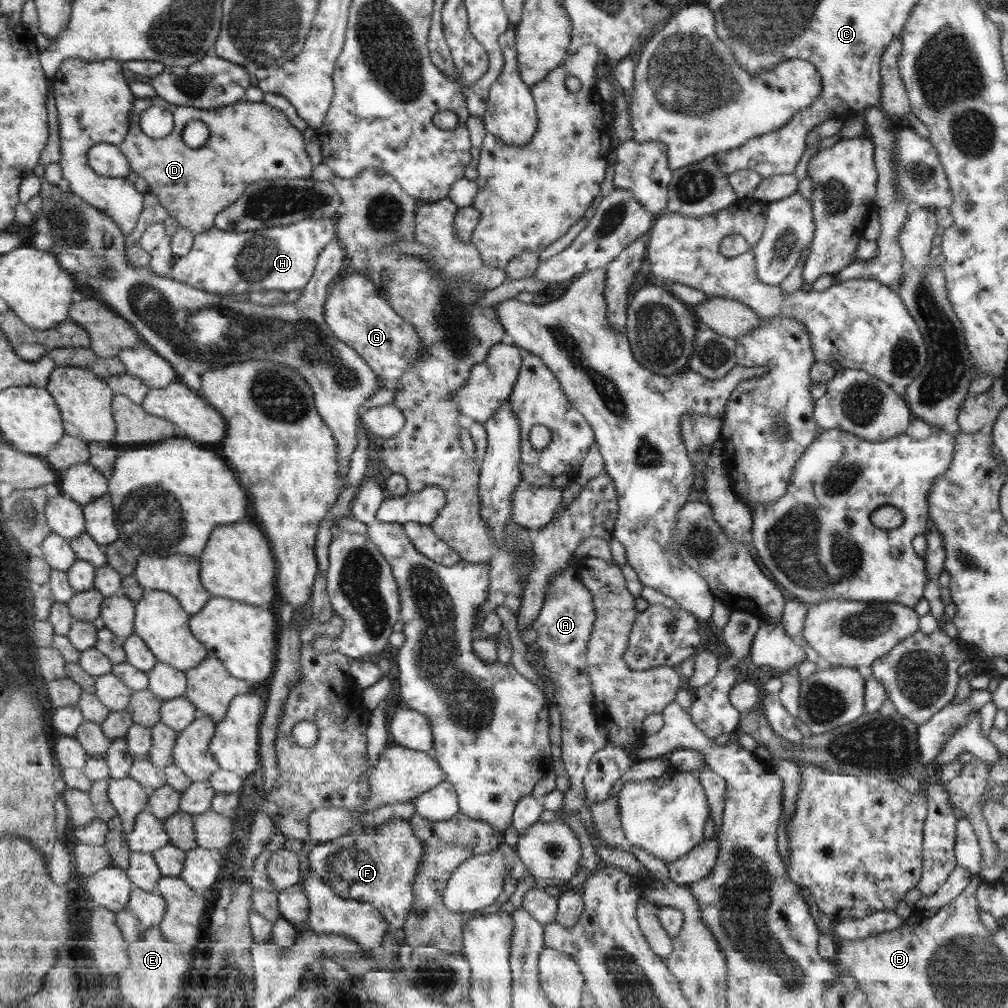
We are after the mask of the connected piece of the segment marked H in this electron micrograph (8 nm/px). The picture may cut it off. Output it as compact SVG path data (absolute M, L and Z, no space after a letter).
M302 218L288 226L274 226L242 233L216 227L194 235L194 245L186 256L171 266L170 277L214 295L230 298L247 292L300 290L312 278L317 258L336 239L331 218Z

